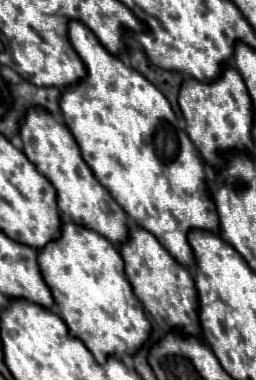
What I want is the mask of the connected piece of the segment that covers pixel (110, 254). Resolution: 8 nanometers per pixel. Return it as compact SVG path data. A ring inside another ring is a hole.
M63 221L61 235L39 249L37 261L69 333L81 339L99 363L111 355L133 355L143 345L151 323L125 277L123 259L113 241L81 223Z

